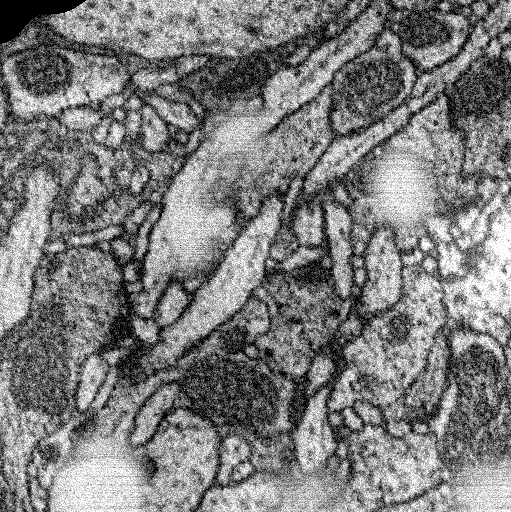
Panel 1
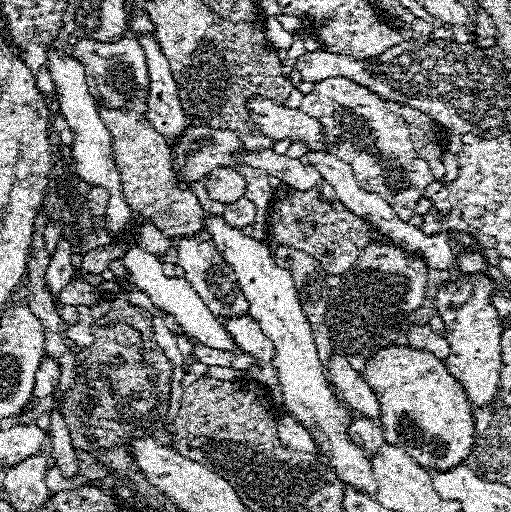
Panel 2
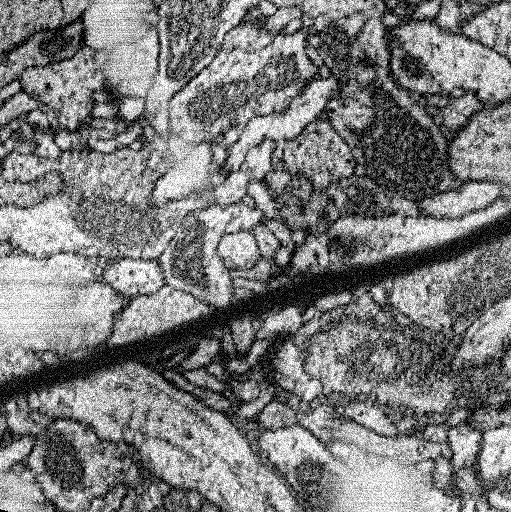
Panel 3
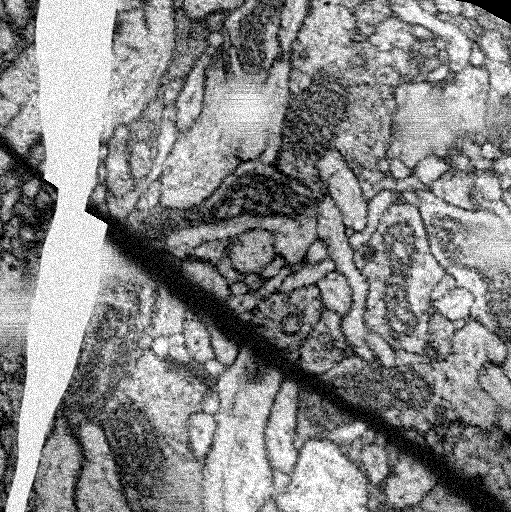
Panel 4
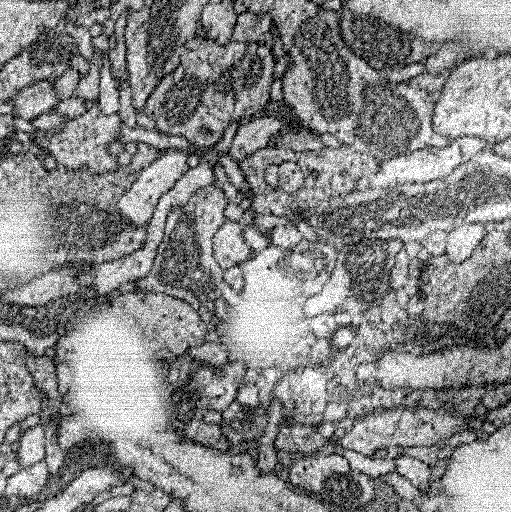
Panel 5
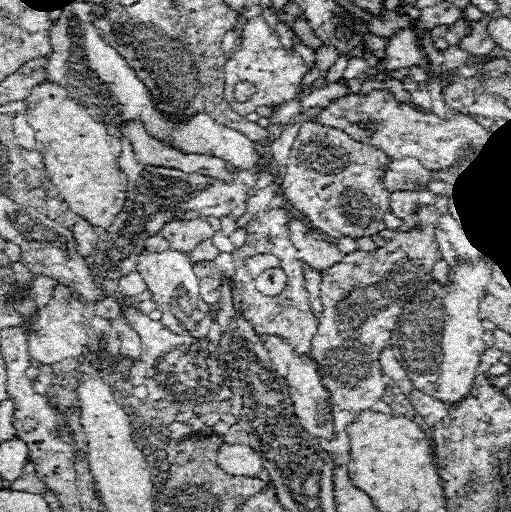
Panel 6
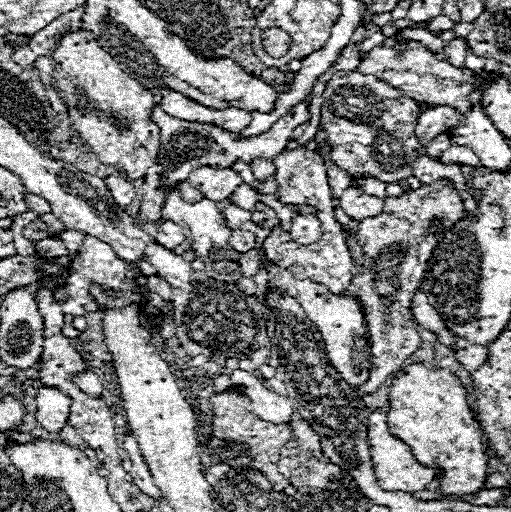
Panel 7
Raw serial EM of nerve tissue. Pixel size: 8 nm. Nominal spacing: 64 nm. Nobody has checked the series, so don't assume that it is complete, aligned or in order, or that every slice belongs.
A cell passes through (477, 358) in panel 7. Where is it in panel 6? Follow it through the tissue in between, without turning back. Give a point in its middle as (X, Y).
(432, 410)

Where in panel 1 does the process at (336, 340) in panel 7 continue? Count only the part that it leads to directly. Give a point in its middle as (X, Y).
(157, 407)

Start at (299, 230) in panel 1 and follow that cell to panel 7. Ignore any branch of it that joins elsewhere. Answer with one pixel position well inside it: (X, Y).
(217, 184)

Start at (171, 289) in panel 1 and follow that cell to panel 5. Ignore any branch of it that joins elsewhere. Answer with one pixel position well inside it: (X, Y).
(362, 275)

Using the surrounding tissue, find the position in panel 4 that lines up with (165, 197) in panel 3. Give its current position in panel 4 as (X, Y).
(332, 179)

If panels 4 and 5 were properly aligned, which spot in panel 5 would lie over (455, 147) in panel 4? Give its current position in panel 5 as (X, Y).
(80, 92)

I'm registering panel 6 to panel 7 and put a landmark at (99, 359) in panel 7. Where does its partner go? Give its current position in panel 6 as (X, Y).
(63, 406)

